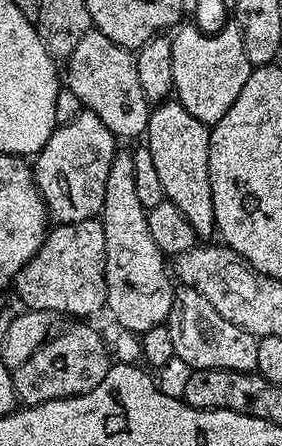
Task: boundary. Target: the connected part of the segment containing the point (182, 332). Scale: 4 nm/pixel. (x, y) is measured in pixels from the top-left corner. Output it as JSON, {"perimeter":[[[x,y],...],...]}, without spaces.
{"perimeter":[[[183,285],[177,286],[172,292],[172,308],[166,326],[170,341],[174,341],[174,356],[197,371],[256,371],[259,338],[226,321],[226,317],[222,317],[202,293]]]}

